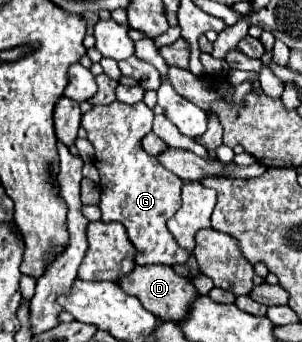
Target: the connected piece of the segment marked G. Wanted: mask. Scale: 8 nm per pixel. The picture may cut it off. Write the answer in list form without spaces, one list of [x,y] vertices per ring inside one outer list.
[[[112,101],[110,105],[94,105],[88,113],[82,115],[82,127],[88,133],[88,141],[96,149],[96,169],[100,173],[100,203],[102,221],[120,221],[134,247],[138,249],[136,263],[162,263],[174,265],[184,263],[190,253],[184,251],[172,233],[166,227],[166,221],[180,209],[180,189],[182,179],[166,171],[156,156],[146,155],[140,139],[150,133],[154,113],[142,101],[134,105],[126,105],[120,101]]]

